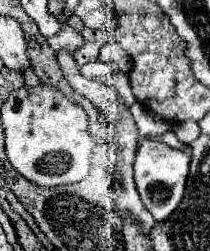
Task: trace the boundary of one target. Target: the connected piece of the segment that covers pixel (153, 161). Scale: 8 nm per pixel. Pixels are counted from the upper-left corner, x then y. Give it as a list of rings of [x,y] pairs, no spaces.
[[[142,138],[138,154],[136,154],[136,162],[134,162],[134,182],[136,182],[136,188],[140,192],[144,206],[152,212],[156,222],[166,220],[180,204],[180,200],[184,196],[184,188],[186,188],[188,168],[190,168],[188,152],[174,150],[158,140]]]

